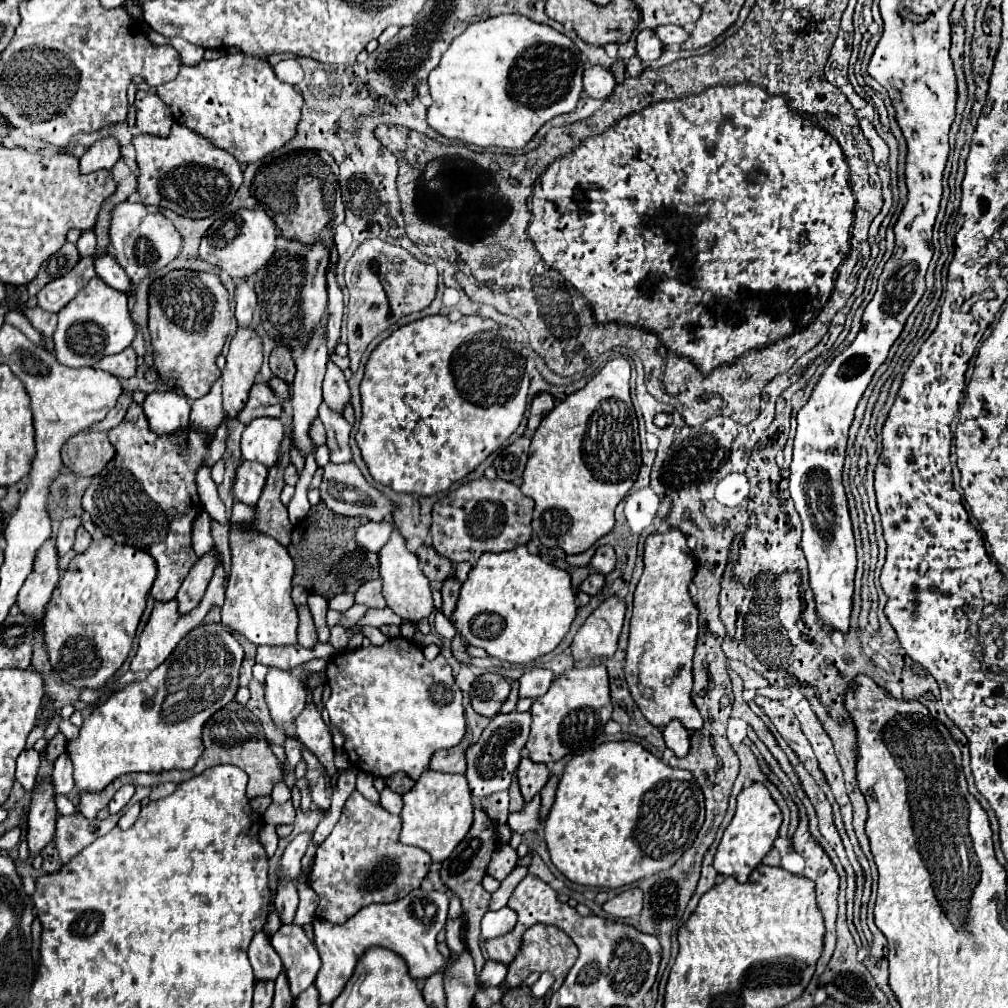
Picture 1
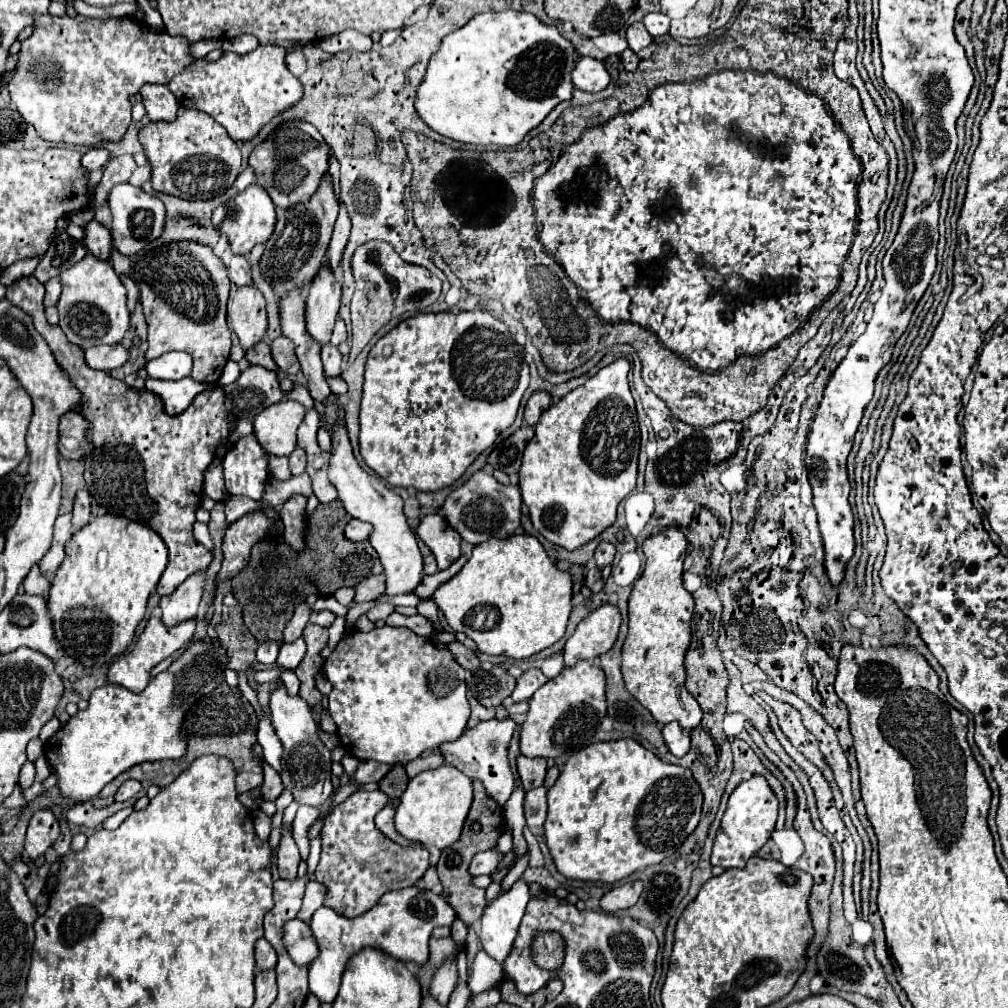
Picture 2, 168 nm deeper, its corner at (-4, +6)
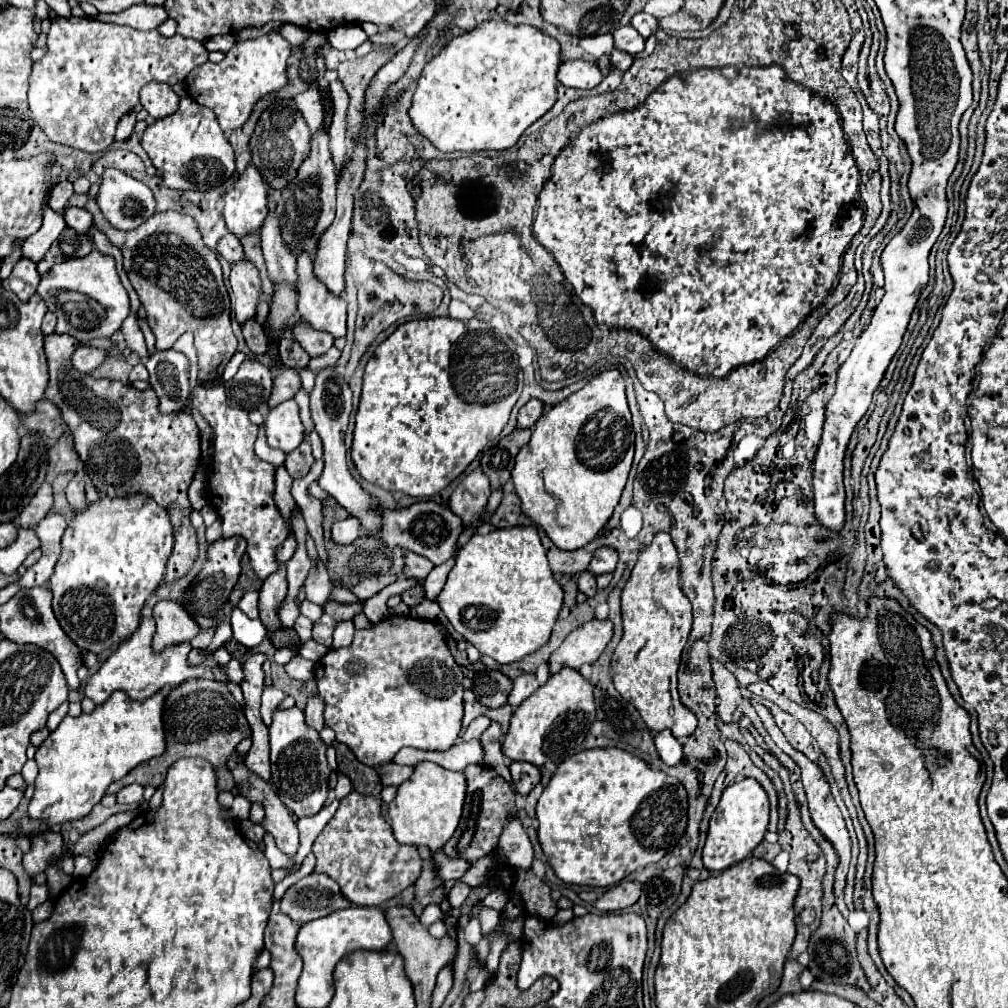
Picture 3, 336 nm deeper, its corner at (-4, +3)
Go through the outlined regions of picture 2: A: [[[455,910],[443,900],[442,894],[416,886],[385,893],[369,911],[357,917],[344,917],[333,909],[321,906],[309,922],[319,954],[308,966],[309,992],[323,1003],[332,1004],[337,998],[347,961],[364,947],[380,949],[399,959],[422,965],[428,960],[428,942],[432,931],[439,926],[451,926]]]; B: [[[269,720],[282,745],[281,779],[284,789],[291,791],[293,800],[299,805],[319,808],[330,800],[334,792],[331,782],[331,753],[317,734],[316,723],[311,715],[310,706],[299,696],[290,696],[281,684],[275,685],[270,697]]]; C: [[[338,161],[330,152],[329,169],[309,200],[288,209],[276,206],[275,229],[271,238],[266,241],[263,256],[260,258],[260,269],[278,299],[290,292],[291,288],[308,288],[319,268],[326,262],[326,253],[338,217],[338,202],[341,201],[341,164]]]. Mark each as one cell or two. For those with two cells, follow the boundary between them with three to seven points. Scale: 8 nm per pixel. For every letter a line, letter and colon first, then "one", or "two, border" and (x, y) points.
A: one
B: one
C: two, border (327, 171), (332, 177), (334, 197), (338, 201)

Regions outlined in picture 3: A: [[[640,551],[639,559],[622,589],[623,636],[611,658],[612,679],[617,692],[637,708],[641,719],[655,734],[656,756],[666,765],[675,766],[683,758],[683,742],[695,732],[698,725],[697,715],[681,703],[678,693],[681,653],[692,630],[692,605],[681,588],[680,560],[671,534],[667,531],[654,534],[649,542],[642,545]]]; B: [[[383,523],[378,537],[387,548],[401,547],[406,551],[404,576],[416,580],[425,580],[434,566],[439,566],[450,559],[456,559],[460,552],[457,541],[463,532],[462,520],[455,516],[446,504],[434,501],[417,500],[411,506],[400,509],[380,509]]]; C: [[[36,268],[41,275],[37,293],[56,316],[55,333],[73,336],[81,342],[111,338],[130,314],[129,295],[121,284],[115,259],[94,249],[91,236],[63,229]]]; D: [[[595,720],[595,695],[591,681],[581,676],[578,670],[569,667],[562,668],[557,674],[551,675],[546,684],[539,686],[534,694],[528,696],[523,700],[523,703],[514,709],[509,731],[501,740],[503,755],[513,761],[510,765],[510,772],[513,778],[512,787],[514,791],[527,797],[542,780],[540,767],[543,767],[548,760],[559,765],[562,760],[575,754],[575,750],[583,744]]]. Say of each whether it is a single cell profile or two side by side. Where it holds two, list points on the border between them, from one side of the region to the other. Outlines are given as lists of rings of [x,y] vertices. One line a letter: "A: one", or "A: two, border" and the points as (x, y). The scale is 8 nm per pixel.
A: two, border (655, 734), (667, 728), (682, 742)
B: two, border (406, 551), (412, 550), (424, 555), (434, 565)
C: two, border (94, 249), (80, 257), (55, 263), (41, 275)
D: two, border (513, 761), (529, 761), (539, 767)

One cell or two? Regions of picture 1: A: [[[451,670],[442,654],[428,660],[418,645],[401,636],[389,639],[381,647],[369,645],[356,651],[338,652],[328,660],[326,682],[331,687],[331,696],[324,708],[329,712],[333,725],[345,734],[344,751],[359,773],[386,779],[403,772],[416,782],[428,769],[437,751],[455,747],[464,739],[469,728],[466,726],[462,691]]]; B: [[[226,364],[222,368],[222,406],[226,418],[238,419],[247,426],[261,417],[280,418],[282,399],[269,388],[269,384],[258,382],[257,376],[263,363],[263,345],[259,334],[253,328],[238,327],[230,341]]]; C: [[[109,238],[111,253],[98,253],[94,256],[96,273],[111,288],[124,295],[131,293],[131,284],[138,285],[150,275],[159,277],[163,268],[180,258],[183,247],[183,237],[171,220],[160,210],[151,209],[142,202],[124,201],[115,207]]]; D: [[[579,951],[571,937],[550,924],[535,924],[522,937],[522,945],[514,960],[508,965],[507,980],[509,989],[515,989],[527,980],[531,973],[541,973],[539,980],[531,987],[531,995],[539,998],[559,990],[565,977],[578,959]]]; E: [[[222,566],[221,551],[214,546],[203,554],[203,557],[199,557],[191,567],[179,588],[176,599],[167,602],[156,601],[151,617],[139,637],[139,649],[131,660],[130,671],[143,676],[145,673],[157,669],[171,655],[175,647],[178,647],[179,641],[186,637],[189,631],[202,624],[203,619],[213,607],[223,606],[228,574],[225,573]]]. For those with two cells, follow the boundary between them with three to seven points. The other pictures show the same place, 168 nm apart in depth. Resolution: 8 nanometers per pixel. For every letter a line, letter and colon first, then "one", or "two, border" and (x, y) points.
A: one
B: two, border (257, 381), (250, 387), (246, 402), (238, 412), (238, 418)
C: two, border (112, 252), (116, 262), (131, 283)
D: two, border (541, 974), (546, 970), (553, 977), (554, 979), (549, 989), (550, 992)
E: two, border (221, 568), (212, 575), (200, 600), (193, 609), (180, 613), (176, 597)

